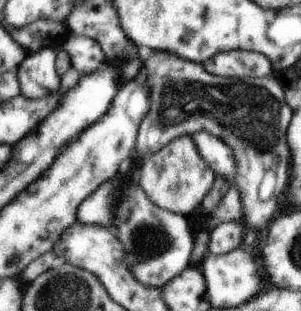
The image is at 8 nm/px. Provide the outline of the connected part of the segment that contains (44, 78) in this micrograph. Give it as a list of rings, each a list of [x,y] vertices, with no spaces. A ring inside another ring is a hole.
[[[49,47],[27,54],[16,71],[20,97],[44,98],[60,90],[61,77],[55,66],[57,52],[57,48]]]

